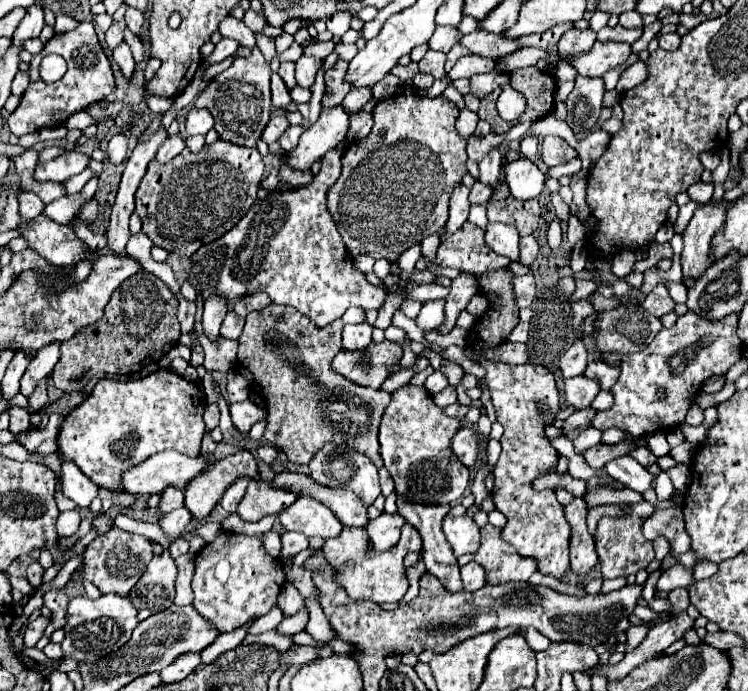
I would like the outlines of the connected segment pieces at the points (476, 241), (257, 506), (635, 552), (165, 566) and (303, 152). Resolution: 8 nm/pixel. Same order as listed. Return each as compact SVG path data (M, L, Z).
M466 222L456 234L450 236L450 240L446 240L446 244L440 246L436 252L436 264L480 276L508 266L510 260L506 260L506 256L490 252L484 244L484 230L476 224Z
M250 480L244 498L238 504L238 516L246 522L258 522L268 514L280 514L288 508L296 496L286 490L272 488L264 480Z
M648 502L632 504L628 514L622 518L600 518L596 532L594 532L594 546L598 552L598 562L602 566L604 578L618 578L618 576L632 576L638 570L646 568L654 560L654 548L652 542L648 542L642 536L642 524L646 518L650 518L654 512L654 506Z
M154 544L154 558L150 560L144 576L130 592L132 604L138 608L140 620L146 620L152 614L168 610L174 602L174 582L178 570L170 552Z
M342 106L322 110L318 122L300 136L298 146L286 152L286 164L292 170L310 170L316 160L346 140L348 118Z

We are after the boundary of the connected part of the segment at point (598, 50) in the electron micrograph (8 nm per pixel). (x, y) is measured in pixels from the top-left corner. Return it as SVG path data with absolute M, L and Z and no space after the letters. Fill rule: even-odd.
M596 40L592 50L584 54L576 54L572 60L568 60L568 64L572 64L580 76L602 76L604 72L622 64L630 54L632 50L628 44L614 40L608 42Z

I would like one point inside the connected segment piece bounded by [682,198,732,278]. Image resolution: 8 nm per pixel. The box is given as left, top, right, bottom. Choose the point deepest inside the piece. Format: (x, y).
(709, 217)

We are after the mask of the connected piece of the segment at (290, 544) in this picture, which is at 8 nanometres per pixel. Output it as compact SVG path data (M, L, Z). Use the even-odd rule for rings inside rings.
M284 532L282 534L282 554L280 560L286 560L288 556L294 556L308 548L308 538L302 536L302 532Z

